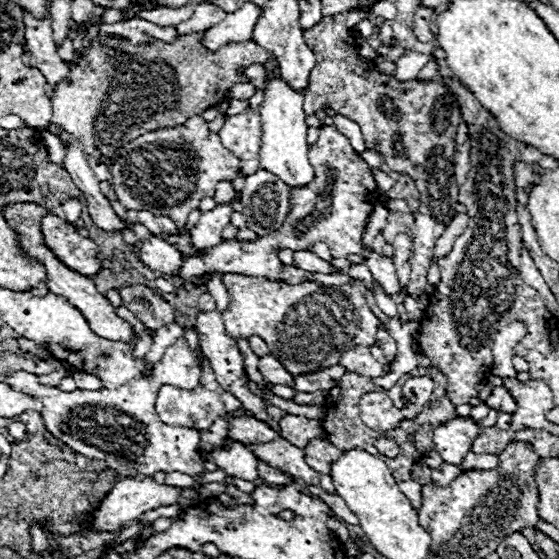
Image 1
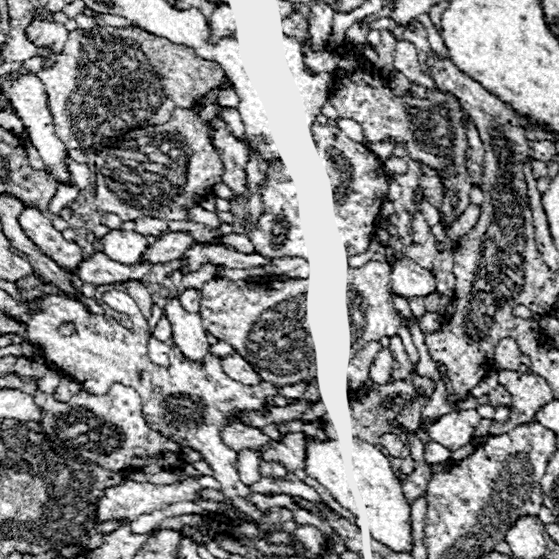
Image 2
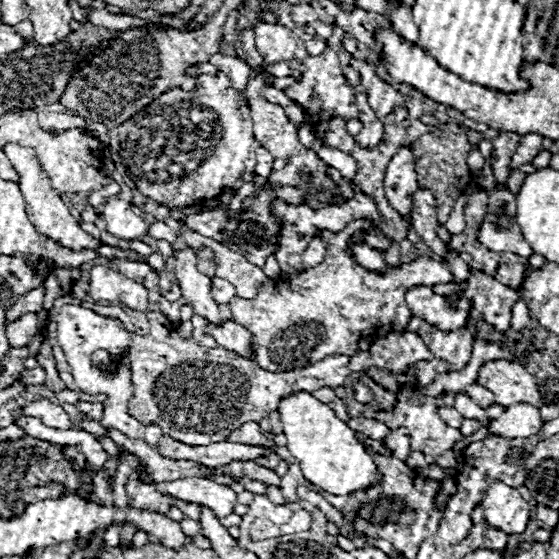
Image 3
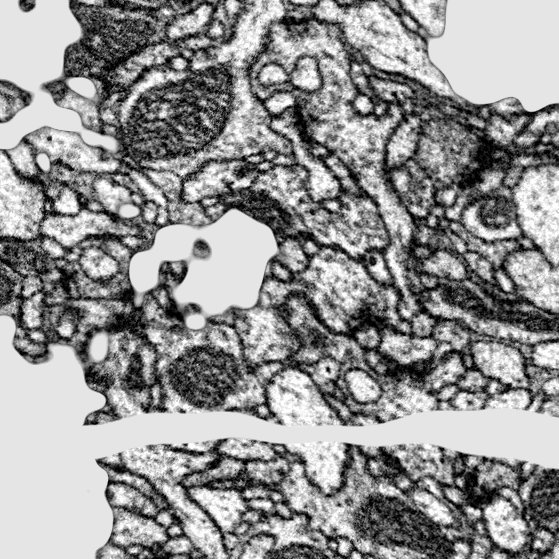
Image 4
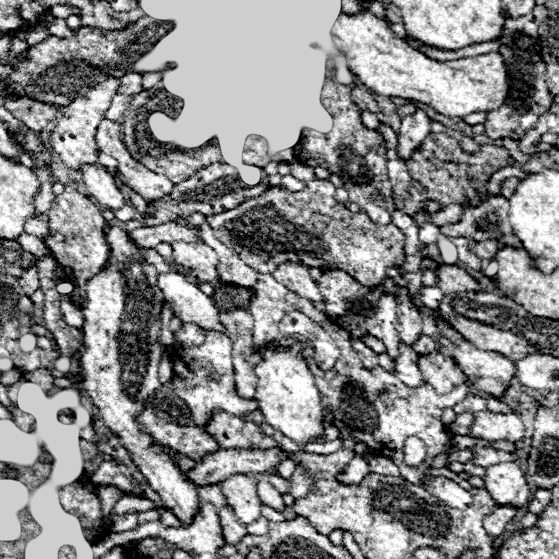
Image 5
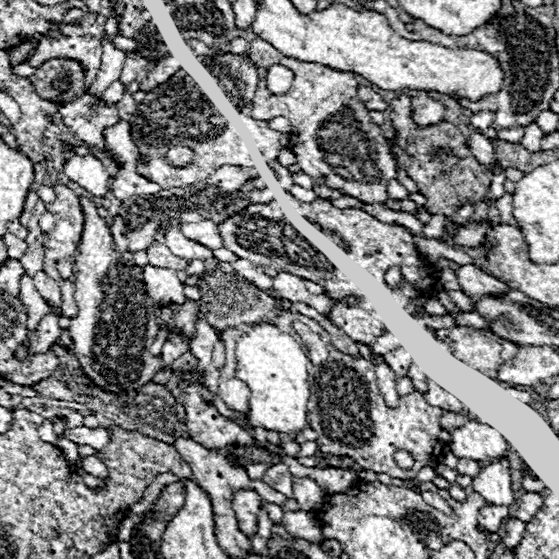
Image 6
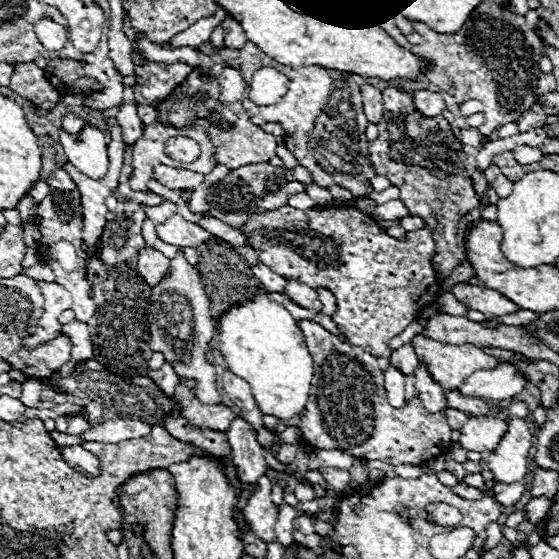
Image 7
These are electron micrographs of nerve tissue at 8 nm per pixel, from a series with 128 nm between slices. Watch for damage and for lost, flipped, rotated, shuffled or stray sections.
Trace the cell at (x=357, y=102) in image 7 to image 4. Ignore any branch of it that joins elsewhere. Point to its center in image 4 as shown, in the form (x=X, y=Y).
(x=361, y=142)

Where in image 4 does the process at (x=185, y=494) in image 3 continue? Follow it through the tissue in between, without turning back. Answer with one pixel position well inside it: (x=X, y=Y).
(x=226, y=507)

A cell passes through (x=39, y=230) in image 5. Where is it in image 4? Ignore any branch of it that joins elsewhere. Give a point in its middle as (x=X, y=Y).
(x=70, y=232)

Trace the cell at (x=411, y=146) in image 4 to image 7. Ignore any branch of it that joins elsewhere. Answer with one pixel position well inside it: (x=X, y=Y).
(x=432, y=104)

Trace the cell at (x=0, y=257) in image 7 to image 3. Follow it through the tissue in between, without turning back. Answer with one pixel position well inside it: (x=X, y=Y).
(x=31, y=302)

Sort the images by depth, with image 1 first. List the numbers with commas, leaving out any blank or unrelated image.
1, 2, 3, 4, 5, 6, 7

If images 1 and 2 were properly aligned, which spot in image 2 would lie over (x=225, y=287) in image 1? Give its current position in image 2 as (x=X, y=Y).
(x=202, y=292)

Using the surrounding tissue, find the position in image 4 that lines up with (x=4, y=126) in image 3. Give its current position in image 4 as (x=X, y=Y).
(x=4, y=113)

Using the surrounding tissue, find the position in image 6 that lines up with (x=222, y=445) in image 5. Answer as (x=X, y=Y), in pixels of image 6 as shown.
(x=215, y=451)

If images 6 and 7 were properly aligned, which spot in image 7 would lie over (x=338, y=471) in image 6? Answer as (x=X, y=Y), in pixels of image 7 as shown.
(x=343, y=467)

